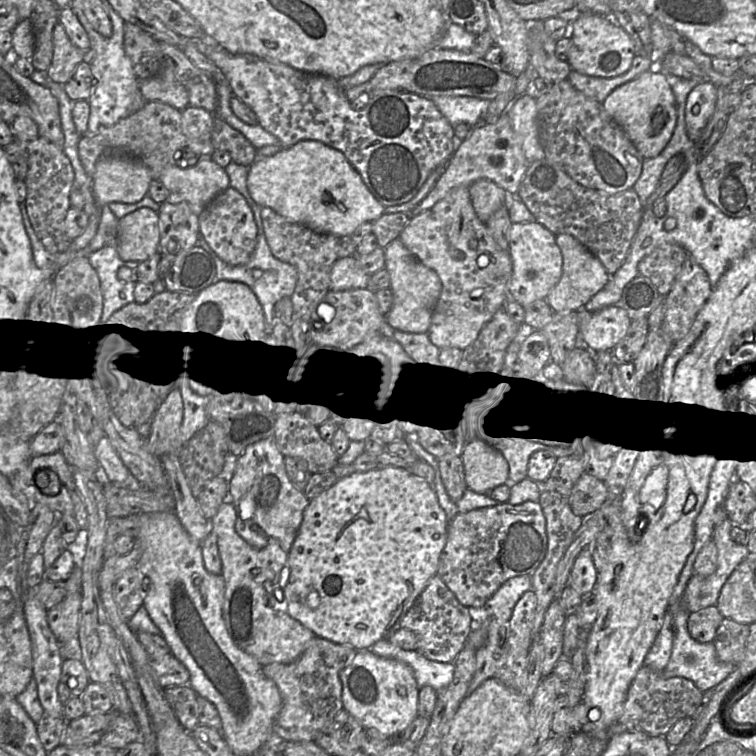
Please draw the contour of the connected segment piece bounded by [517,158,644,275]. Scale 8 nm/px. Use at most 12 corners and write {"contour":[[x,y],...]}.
{"contour":[[546,158],[517,193],[536,222],[573,236],[609,275],[644,210],[633,188],[584,187]]}

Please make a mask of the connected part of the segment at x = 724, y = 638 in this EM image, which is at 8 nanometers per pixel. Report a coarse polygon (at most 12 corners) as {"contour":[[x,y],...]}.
{"contour":[[724,618],[713,641],[718,658],[737,666],[749,624]]}

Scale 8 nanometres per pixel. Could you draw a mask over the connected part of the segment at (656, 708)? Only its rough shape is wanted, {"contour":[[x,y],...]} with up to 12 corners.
{"contour":[[643,665],[618,722],[664,737],[703,694]]}

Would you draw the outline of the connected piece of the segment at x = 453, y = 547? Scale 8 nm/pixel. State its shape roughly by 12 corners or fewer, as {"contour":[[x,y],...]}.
{"contour":[[538,501],[459,512],[438,574],[483,610],[549,550]]}

